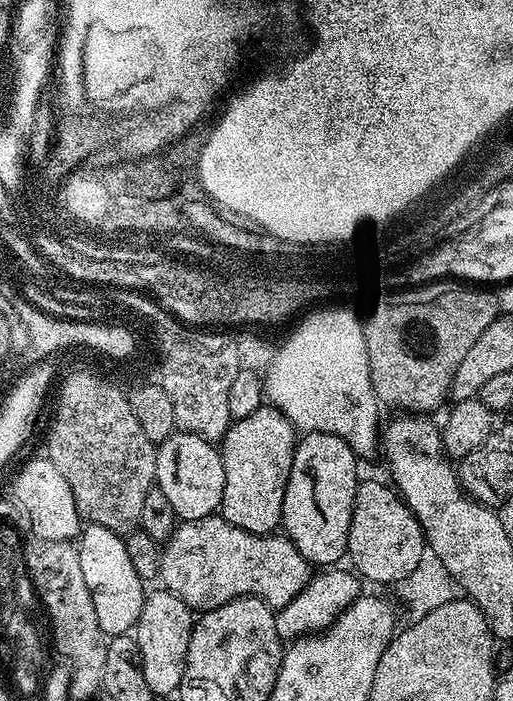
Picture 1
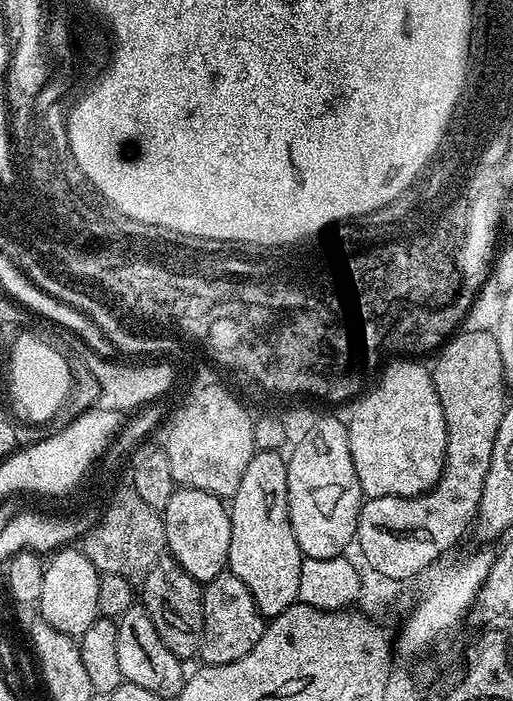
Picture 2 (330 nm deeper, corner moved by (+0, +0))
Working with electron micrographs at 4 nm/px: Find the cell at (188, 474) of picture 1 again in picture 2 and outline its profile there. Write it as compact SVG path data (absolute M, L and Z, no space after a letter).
M177 487L170 502L166 502L166 506L162 509L162 515L166 530L167 551L171 559L177 560L182 570L190 574L190 578L200 581L201 585L206 585L214 578L225 575L230 554L230 512L221 497L206 494L206 490Z

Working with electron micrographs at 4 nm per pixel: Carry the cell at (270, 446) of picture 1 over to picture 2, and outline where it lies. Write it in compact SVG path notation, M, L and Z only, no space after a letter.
M276 450L257 451L250 458L250 466L246 466L246 474L242 474L238 490L230 497L230 554L227 571L238 577L246 590L250 590L260 615L265 618L282 614L299 601L298 578L302 578L302 562L306 559L298 546L298 538L294 538L288 509L288 462L280 455Z

